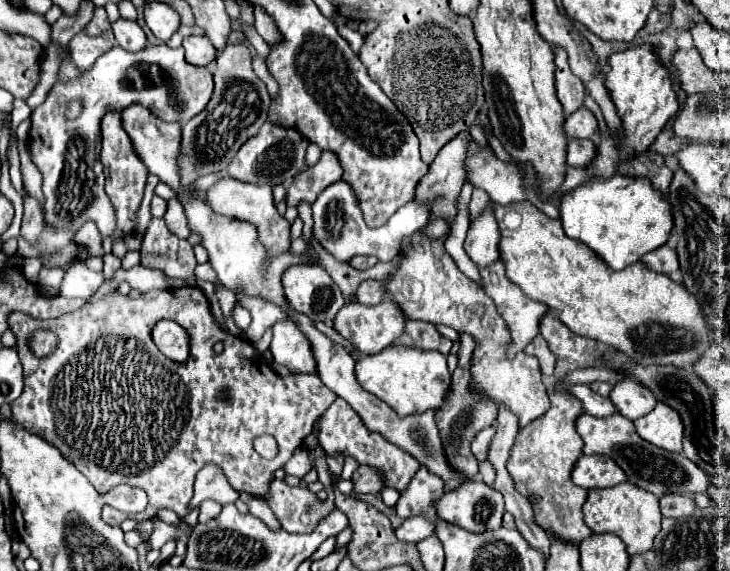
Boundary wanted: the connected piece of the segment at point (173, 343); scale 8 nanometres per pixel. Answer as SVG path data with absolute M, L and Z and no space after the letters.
M161 320L153 328L153 340L157 348L175 362L185 362L185 358L189 356L189 336L179 324L171 320Z

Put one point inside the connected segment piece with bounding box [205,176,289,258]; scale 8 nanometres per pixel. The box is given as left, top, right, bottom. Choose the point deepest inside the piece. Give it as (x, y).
(252, 203)

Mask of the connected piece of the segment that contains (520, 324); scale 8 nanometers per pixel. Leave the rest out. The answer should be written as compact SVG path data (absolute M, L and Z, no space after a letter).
M497 260L493 266L487 266L481 270L481 278L483 278L483 290L495 300L495 306L499 310L499 314L503 316L503 320L507 322L513 342L507 348L507 356L513 356L517 352L521 352L529 340L533 340L537 336L539 330L539 320L545 316L545 312L549 310L545 304L541 302L533 302L529 296L525 296L519 286L513 286L513 282L509 282L509 278L505 276L505 266L501 260Z

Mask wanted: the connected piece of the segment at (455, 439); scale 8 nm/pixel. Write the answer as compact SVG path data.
M461 334L461 346L459 346L459 352L457 352L459 364L457 364L457 370L453 372L453 376L451 376L451 388L449 388L449 394L445 398L445 406L441 406L435 414L437 428L441 430L441 440L443 440L443 446L445 446L447 460L455 470L463 472L467 478L475 478L479 474L479 468L477 468L479 462L471 454L471 442L473 442L477 432L489 428L495 422L497 410L499 410L495 406L495 402L489 402L485 396L477 396L469 390L469 380L471 380L469 360L471 360L473 348L475 348L473 338L469 334Z

